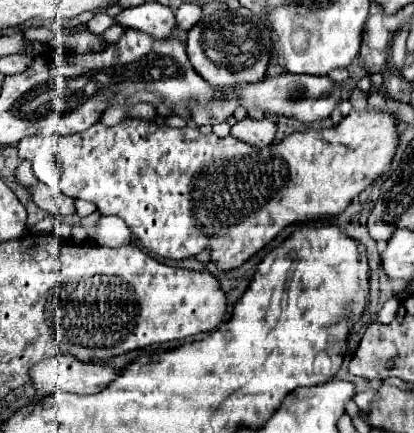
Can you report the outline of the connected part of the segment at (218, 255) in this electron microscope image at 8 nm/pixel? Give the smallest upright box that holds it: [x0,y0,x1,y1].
[58,110,398,272]

